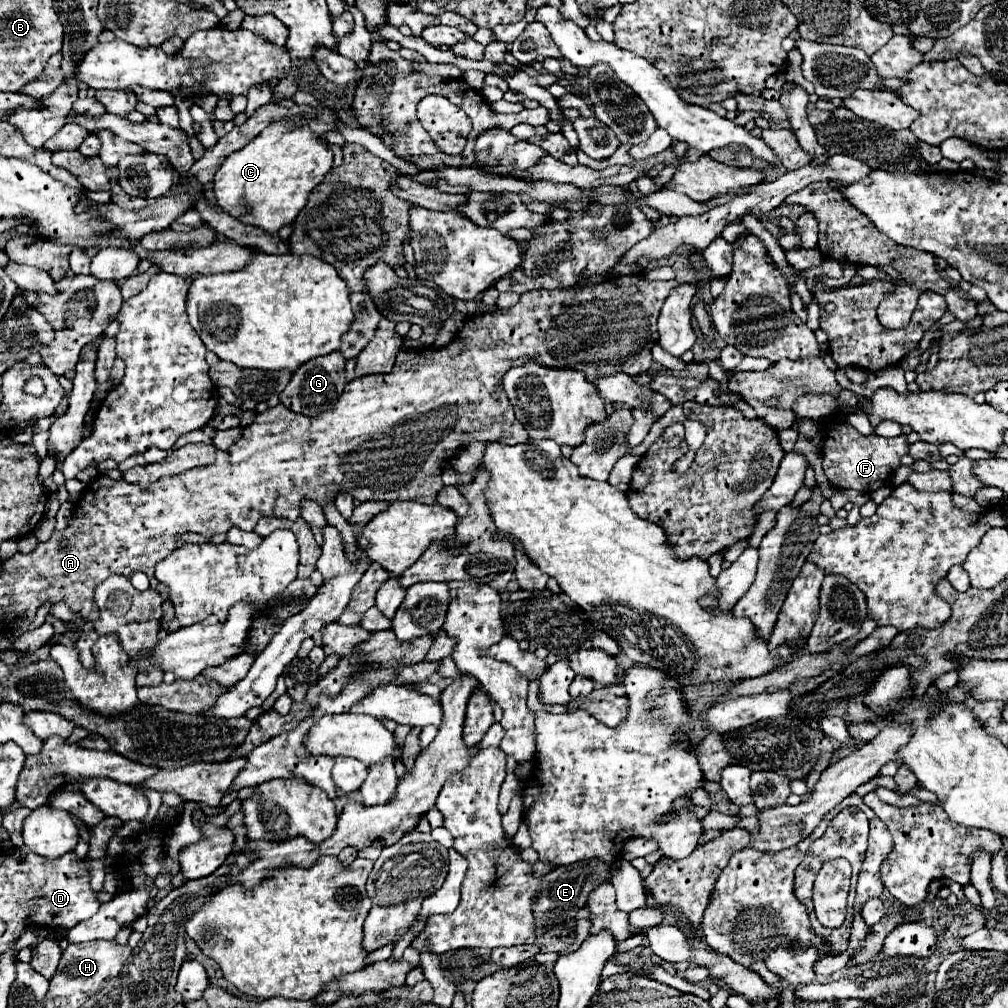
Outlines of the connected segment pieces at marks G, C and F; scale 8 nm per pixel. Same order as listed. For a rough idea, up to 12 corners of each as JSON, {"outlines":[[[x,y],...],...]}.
{"outlines":[[[314,358],[292,374],[280,402],[318,416],[344,392],[346,358]],[[274,122],[224,160],[224,212],[276,234],[330,168],[308,126]],[[836,416],[824,430],[832,486],[872,494],[908,454],[906,436],[856,432]]]}

